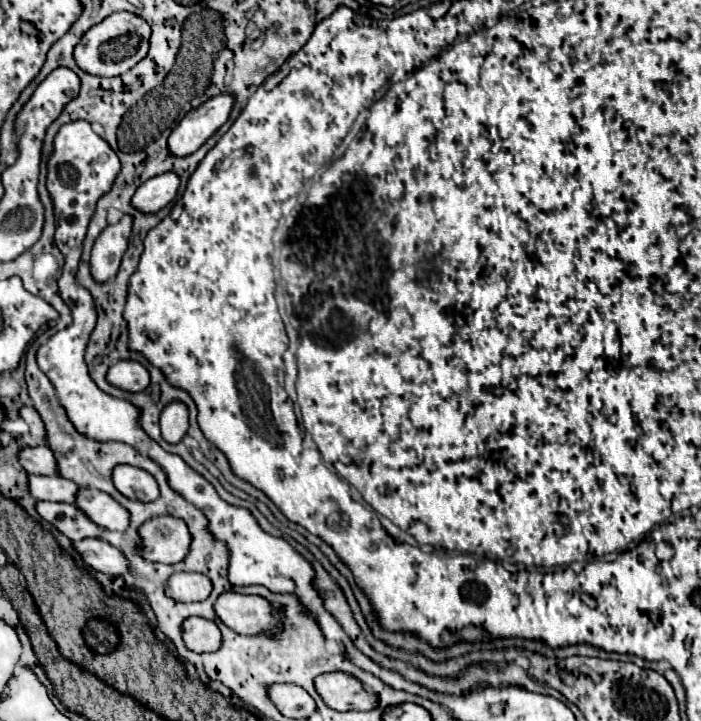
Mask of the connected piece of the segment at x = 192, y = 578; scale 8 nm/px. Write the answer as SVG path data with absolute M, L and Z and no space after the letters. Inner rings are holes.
M174 573L166 593L176 601L204 601L212 593L212 581L202 573Z

